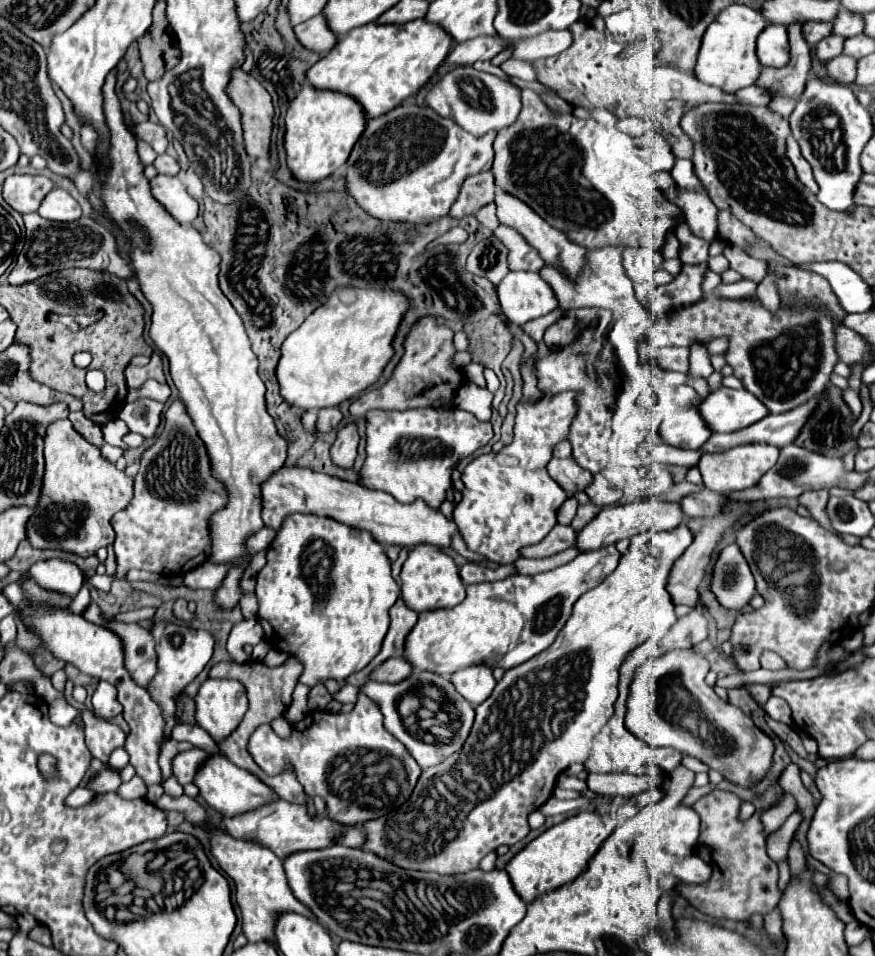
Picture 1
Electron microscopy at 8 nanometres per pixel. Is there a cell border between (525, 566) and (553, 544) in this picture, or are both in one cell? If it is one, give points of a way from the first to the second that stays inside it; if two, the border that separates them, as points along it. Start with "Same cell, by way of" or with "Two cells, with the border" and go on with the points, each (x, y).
Two cells, with the border (522, 557), (528, 559), (548, 558), (554, 556), (555, 554), (559, 554), (559, 552), (564, 552), (565, 550), (571, 549), (576, 545)

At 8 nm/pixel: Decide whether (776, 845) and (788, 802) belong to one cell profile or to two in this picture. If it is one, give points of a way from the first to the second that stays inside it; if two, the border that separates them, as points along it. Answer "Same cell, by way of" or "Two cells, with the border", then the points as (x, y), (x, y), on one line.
Two cells, with the border (767, 838), (771, 834), (774, 834), (779, 828), (781, 828), (781, 826), (786, 822), (786, 819), (798, 808)

